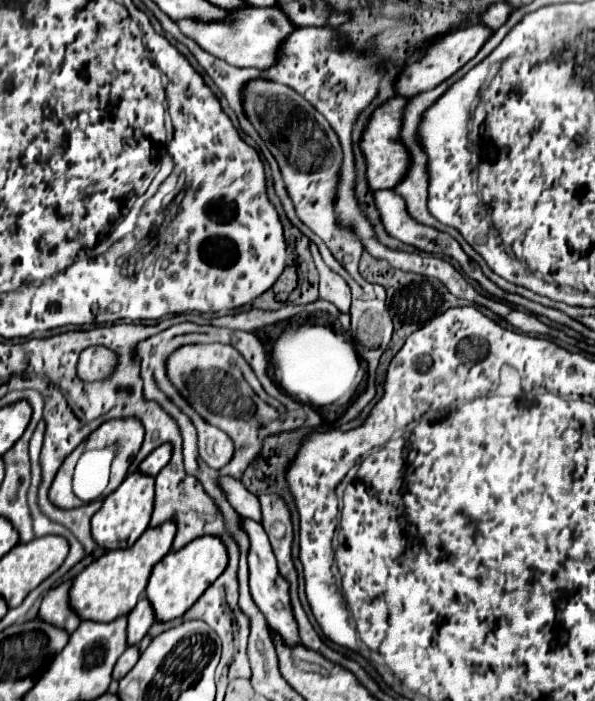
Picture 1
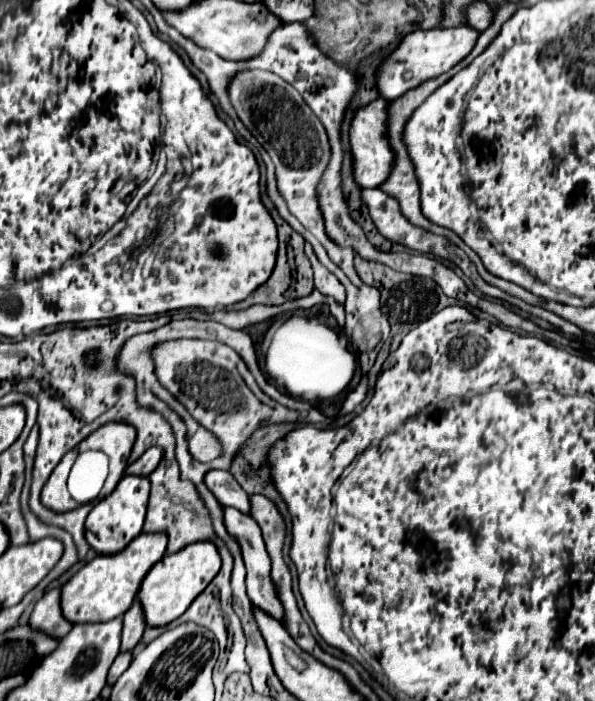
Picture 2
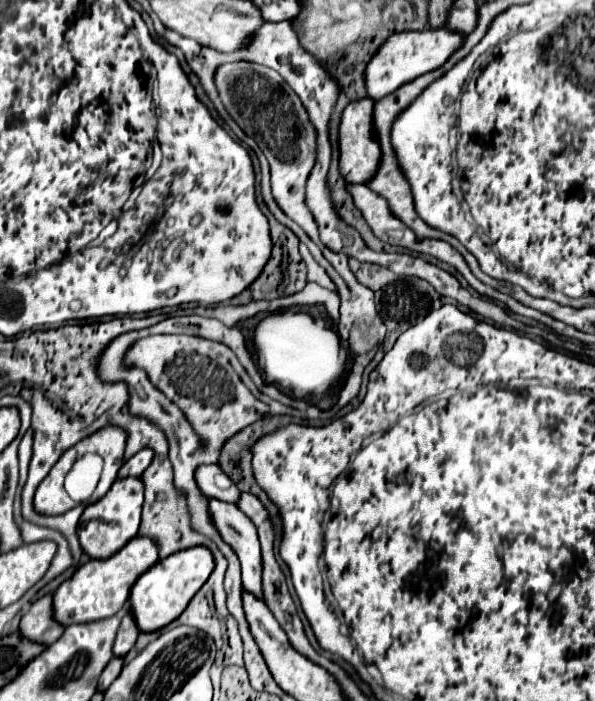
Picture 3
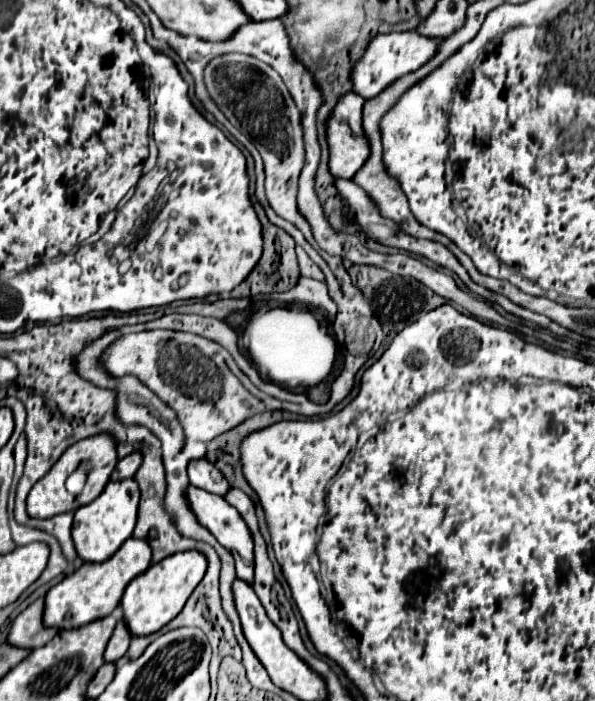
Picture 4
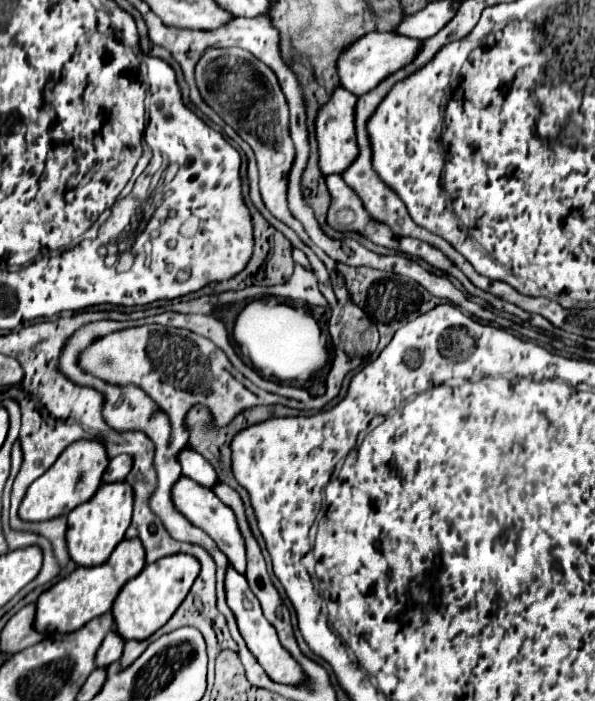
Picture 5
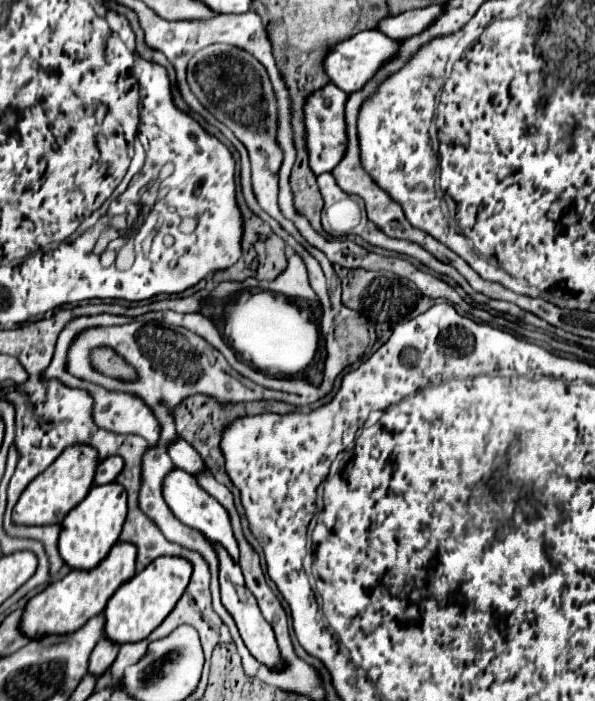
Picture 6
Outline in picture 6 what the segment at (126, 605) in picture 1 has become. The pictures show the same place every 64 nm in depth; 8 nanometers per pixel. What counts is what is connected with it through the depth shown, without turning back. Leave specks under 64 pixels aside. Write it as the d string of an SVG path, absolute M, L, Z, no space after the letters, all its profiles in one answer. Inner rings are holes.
M116 542L110 554L96 568L72 570L68 576L64 576L56 584L50 584L46 590L36 594L24 610L20 630L34 640L48 634L76 632L92 616L102 614L112 594L134 574L136 574L136 546L128 542Z

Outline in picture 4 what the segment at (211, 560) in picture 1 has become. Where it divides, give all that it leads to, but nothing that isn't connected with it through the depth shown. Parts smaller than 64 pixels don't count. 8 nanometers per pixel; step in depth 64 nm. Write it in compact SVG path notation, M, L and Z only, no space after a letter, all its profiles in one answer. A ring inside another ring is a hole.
M186 550L186 552L172 554L152 564L146 572L136 576L136 580L128 584L124 598L122 598L124 620L128 624L128 630L134 636L146 636L146 634L158 632L162 626L174 620L182 612L188 596L194 592L194 588L204 578L206 568L208 568L208 560L202 552Z

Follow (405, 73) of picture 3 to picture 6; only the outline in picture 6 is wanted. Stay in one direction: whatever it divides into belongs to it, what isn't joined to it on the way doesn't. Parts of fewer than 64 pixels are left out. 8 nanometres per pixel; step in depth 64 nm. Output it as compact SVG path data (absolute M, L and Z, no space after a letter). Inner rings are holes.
M364 30L352 38L336 44L328 52L328 56L324 60L324 68L326 68L326 74L332 84L336 84L344 92L352 94L352 92L358 92L368 80L372 80L376 76L376 72L382 68L382 64L396 58L400 46L402 46L402 40L392 40L378 30Z

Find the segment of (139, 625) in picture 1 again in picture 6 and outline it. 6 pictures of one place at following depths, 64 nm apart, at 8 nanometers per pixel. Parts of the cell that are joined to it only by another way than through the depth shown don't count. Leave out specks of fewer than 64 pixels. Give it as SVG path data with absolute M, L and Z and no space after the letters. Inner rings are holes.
M102 638L90 656L90 674L96 674L96 676L104 674L116 660L118 650L120 650L118 644L112 644L108 638Z

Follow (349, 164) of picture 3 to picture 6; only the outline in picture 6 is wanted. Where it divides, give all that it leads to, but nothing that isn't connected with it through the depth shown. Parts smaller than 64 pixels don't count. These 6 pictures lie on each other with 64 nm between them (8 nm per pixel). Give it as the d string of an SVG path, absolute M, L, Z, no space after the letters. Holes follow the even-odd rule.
M328 84L326 88L314 92L306 102L306 140L310 150L310 168L320 176L324 172L332 172L336 164L340 162L340 156L344 156L344 140L348 140L346 124L344 124L344 108L348 102L348 94L334 84Z

